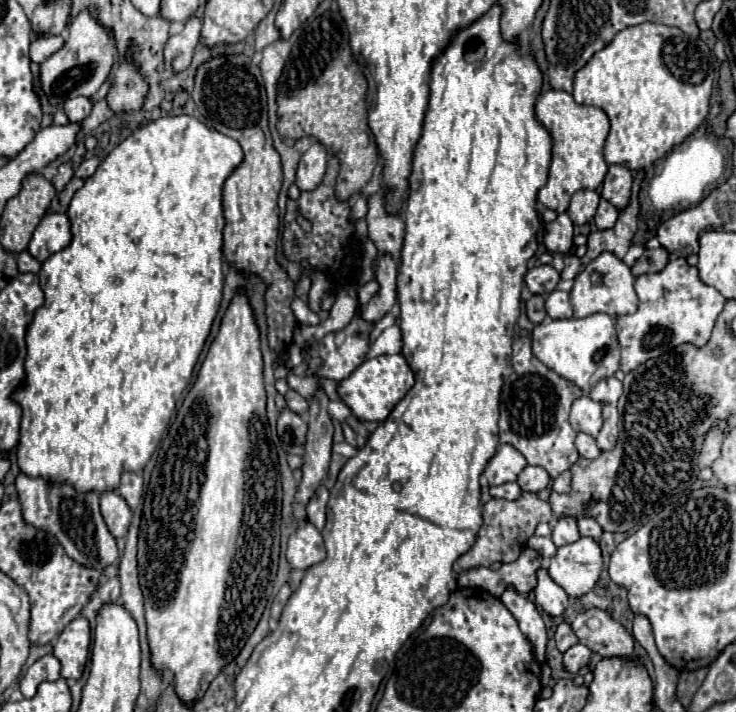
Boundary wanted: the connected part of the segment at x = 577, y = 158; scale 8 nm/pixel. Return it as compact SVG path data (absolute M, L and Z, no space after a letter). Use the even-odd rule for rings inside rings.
M547 91L539 97L535 105L537 119L549 129L553 137L553 157L549 167L549 181L539 191L539 201L557 213L565 213L569 199L579 189L597 189L607 173L607 163L603 159L603 145L609 133L609 119L603 109L587 107L573 101L571 93Z

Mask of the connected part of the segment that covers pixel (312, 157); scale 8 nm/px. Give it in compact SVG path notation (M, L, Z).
M313 143L301 155L299 169L297 169L297 179L295 179L299 189L315 189L321 183L321 177L325 175L327 155L329 155L329 151L321 143Z

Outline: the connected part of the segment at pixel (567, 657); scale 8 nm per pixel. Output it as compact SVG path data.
M571 647L571 653L563 653L563 665L565 665L565 671L569 673L577 673L581 667L585 667L591 659L591 649L573 649Z

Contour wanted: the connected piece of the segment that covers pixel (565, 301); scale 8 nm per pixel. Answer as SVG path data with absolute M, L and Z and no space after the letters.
M555 289L553 293L549 293L547 301L545 301L545 311L551 319L569 319L573 317L573 309L569 303L569 293Z

